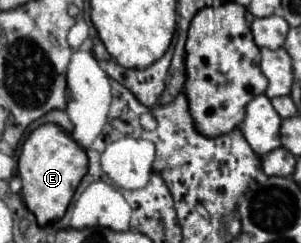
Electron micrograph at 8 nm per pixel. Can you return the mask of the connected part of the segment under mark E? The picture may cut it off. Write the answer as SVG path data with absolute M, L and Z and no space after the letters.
M43 124L31 132L25 140L17 164L19 178L23 180L23 202L35 214L39 226L47 226L53 220L63 218L67 206L87 172L87 154L85 150L57 124Z

